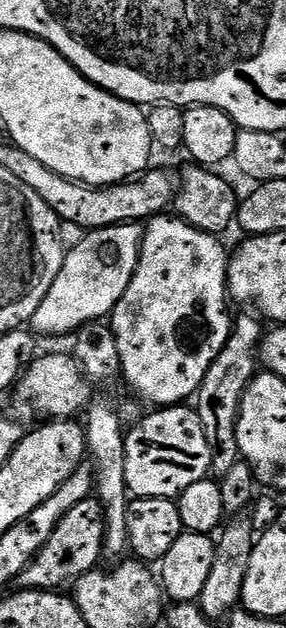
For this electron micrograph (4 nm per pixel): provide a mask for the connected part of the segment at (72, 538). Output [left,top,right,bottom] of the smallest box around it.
[17,496,105,591]

